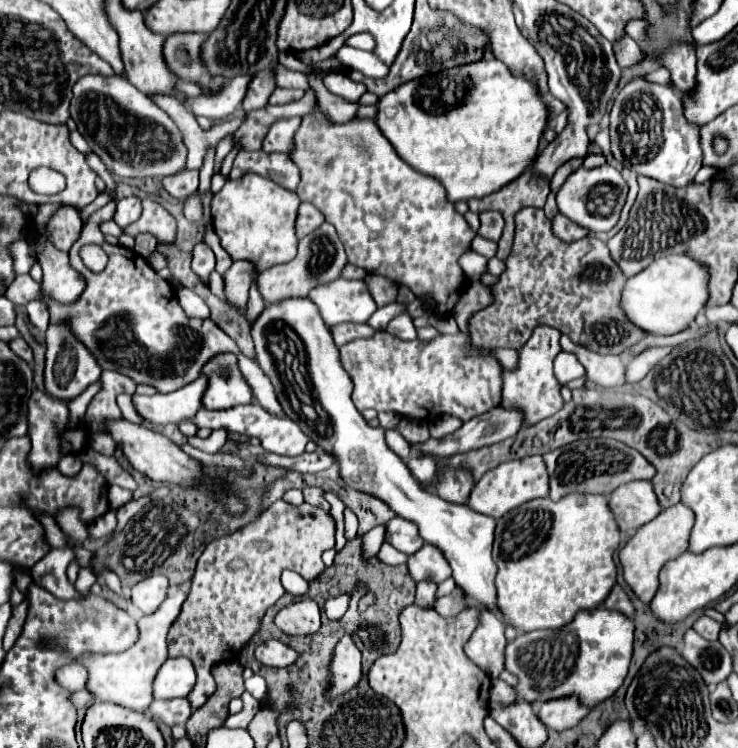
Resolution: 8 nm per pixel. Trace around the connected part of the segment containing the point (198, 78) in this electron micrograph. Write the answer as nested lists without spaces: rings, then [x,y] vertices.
[[[170,34],[164,42],[164,62],[168,70],[180,78],[190,80],[202,88],[204,96],[216,94],[224,88],[226,78],[208,74],[200,58],[200,46],[206,40],[206,34]]]

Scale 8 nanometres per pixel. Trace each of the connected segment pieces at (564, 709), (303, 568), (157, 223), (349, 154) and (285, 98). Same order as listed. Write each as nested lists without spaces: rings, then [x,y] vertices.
[[[576,696],[548,700],[538,708],[540,720],[552,730],[568,730],[570,726],[576,726],[588,712],[590,708],[584,706]]]
[[[278,500],[258,520],[206,546],[198,560],[188,600],[168,632],[168,654],[172,658],[186,656],[196,668],[198,680],[188,694],[194,710],[204,706],[216,690],[210,668],[222,660],[238,658],[244,644],[260,628],[266,610],[282,598],[280,572],[290,568],[310,582],[310,578],[316,578],[324,570],[322,552],[336,544],[334,526],[334,518],[322,508],[310,504],[292,506]]]
[[[144,198],[142,206],[144,206],[144,212],[142,212],[140,220],[134,222],[132,226],[128,226],[124,232],[130,236],[136,236],[140,232],[150,232],[158,240],[172,242],[176,236],[176,220],[168,214],[168,210],[150,198]]]
[[[320,110],[306,114],[298,132],[294,134],[294,148],[290,152],[292,162],[300,170],[300,184],[296,194],[300,200],[314,204],[322,210],[326,222],[330,222],[344,248],[350,264],[364,268],[368,274],[386,276],[398,286],[406,286],[414,296],[430,296],[436,302],[434,312],[438,316],[452,314],[460,300],[466,274],[460,268],[460,256],[470,248],[476,232],[468,226],[454,204],[448,202],[444,186],[432,176],[418,174],[412,166],[392,150],[392,144],[380,134],[374,120],[348,120],[344,124],[332,124]]]
[[[276,88],[272,92],[268,103],[269,104],[288,104],[292,100],[298,100],[304,94],[304,90],[288,90],[288,88]]]

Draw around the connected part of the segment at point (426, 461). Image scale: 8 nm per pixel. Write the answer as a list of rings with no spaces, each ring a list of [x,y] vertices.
[[[410,456],[406,466],[418,482],[428,482],[434,476],[434,460],[428,456]]]

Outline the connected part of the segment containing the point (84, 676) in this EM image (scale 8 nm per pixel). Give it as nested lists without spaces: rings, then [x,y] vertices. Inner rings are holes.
[[[70,664],[60,668],[58,674],[56,674],[58,682],[68,688],[70,692],[76,692],[76,690],[82,690],[86,688],[86,680],[88,680],[88,672],[84,670],[82,664]]]

